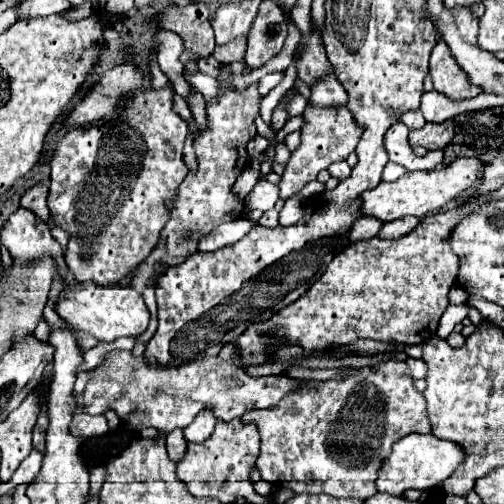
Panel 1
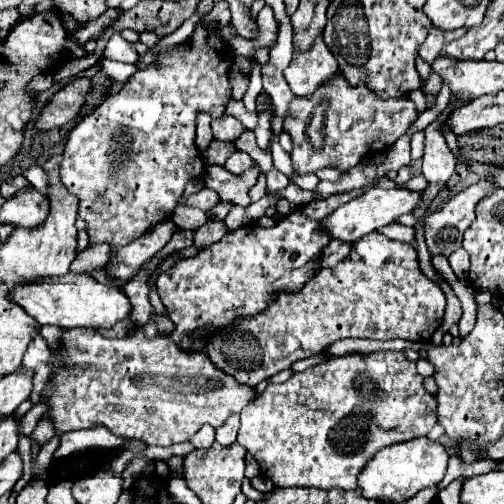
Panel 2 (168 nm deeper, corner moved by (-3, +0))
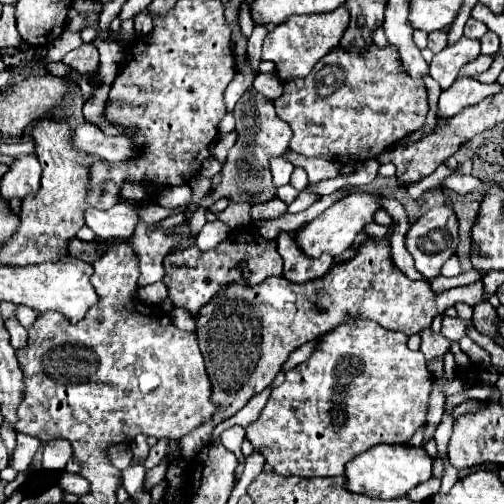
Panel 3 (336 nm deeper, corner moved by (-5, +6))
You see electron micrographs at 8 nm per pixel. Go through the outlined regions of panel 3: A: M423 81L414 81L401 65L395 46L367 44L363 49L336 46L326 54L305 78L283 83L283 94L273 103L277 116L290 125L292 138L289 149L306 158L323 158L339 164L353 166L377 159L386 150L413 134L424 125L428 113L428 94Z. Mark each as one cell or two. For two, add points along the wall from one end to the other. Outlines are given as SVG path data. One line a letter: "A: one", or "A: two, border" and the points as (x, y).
A: one

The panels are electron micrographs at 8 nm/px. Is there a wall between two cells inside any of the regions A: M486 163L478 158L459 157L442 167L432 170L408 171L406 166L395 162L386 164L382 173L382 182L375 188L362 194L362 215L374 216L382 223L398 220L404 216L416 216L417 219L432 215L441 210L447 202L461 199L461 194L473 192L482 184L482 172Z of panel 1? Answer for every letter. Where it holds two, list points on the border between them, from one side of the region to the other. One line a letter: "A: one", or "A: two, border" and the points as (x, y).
A: two, border (407, 170), (403, 175), (392, 181), (382, 181)

